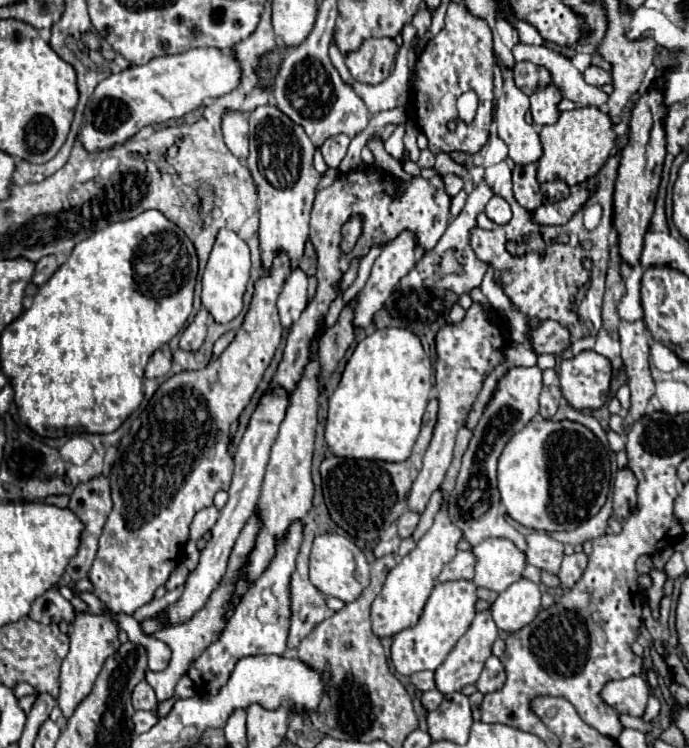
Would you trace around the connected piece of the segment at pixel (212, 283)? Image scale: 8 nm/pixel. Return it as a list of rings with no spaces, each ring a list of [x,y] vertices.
[[[220,229],[208,265],[202,275],[202,305],[210,311],[216,323],[230,323],[242,311],[242,297],[250,277],[250,249],[230,229]]]

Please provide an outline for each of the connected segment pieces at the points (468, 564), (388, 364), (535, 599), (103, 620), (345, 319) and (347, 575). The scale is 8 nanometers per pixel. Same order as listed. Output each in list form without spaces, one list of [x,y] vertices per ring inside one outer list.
[[[458,551],[456,557],[442,569],[438,581],[456,581],[456,579],[472,579],[474,577],[474,553],[468,551]]]
[[[376,329],[364,337],[348,359],[340,385],[328,401],[328,419],[324,437],[330,451],[350,459],[406,461],[412,453],[422,427],[422,415],[432,389],[432,361],[426,357],[420,339],[408,329]]]
[[[520,579],[510,585],[492,603],[492,617],[498,629],[514,633],[528,625],[540,611],[540,585],[530,579]]]
[[[78,613],[70,631],[70,651],[60,669],[60,693],[58,707],[64,717],[70,717],[80,701],[92,691],[92,685],[104,665],[104,661],[114,655],[120,647],[118,641],[118,625],[108,615],[90,615]]]
[[[354,299],[350,303],[346,303],[336,325],[328,327],[320,339],[320,347],[318,347],[318,357],[320,357],[320,365],[322,365],[320,379],[328,379],[332,375],[338,361],[344,357],[346,349],[354,341],[354,335],[356,335],[356,325],[352,323],[354,307],[356,307]]]
[[[336,533],[318,535],[310,553],[310,581],[326,597],[336,597],[344,603],[350,603],[358,599],[370,583],[370,565],[366,561],[366,555],[346,537]]]

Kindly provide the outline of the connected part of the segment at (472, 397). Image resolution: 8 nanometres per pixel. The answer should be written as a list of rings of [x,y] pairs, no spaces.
[[[472,303],[470,309],[466,309],[466,315],[460,323],[446,323],[436,333],[436,387],[438,387],[438,423],[434,427],[432,441],[424,455],[424,465],[412,485],[408,507],[412,511],[422,513],[430,495],[442,485],[446,469],[452,461],[452,449],[458,429],[464,425],[464,419],[468,417],[470,407],[476,401],[476,395],[482,389],[484,379],[488,373],[494,371],[504,359],[504,349],[508,341],[506,335],[502,335],[502,327],[492,321],[492,317],[486,315],[480,303]]]

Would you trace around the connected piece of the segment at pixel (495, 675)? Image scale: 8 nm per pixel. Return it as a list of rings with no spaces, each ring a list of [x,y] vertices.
[[[490,655],[488,661],[486,661],[486,665],[484,665],[484,671],[482,671],[482,675],[480,675],[478,683],[476,683],[478,691],[484,693],[484,695],[486,695],[486,693],[494,693],[494,691],[502,689],[504,681],[506,681],[504,665],[500,663],[498,657]]]

